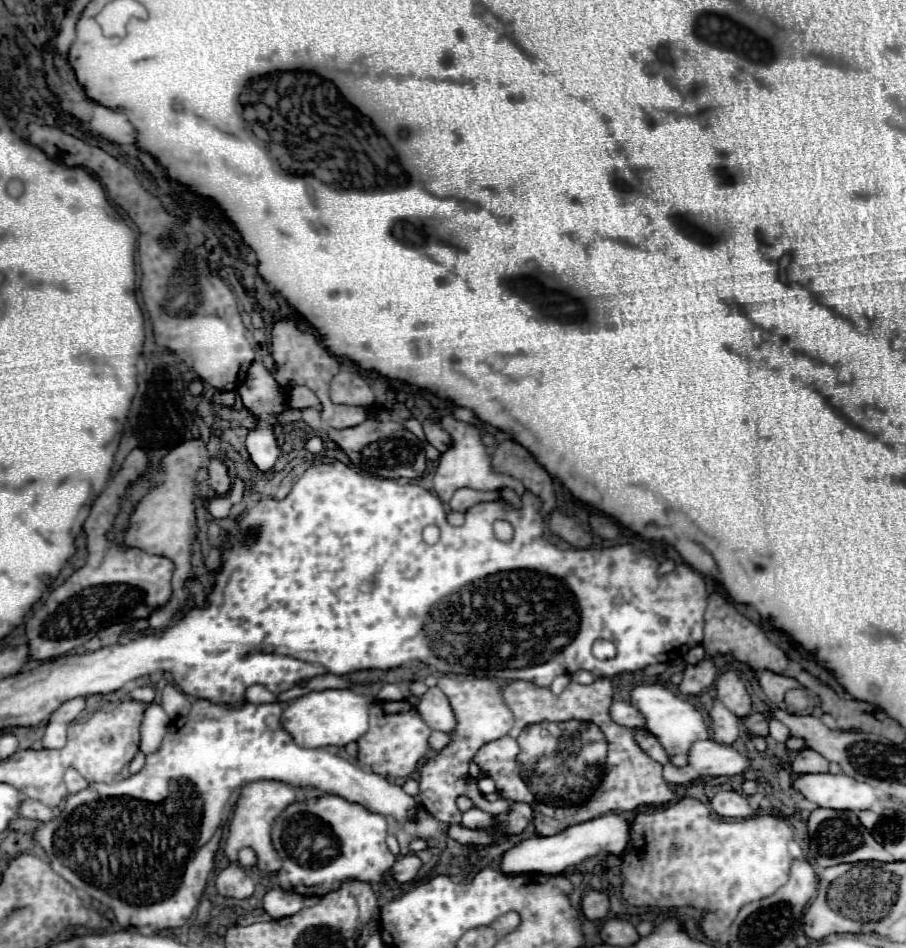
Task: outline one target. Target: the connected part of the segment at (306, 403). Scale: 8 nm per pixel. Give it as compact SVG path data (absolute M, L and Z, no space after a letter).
M294 387L288 391L288 403L290 407L302 409L302 407L314 407L320 411L320 403L316 399L316 395L308 389L308 387Z

